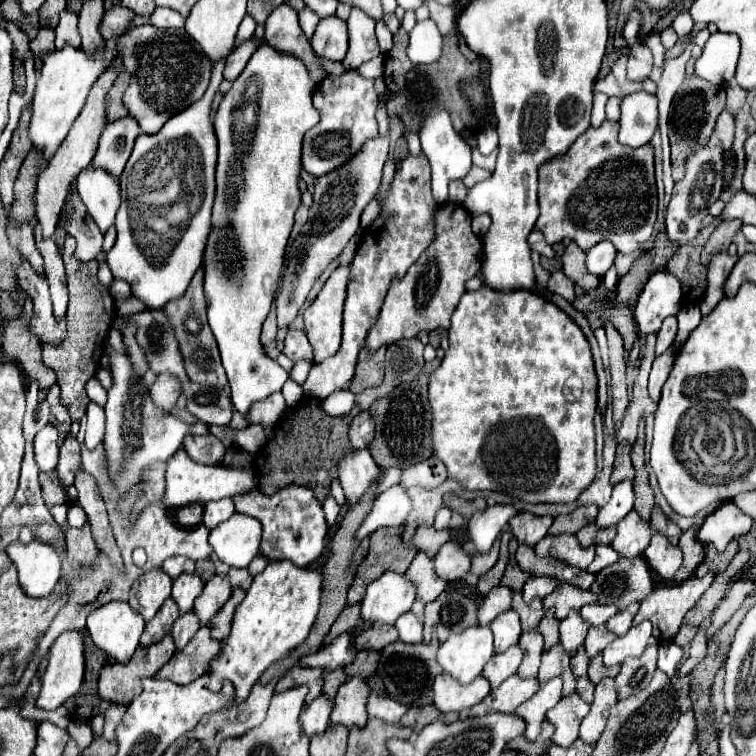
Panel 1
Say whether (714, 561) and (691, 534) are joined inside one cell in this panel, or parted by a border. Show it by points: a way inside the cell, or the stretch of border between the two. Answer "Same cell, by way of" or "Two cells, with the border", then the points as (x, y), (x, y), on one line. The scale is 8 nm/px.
Two cells, with the border (695, 574), (697, 568), (701, 565), (701, 562), (703, 562), (703, 560), (705, 559), (704, 545)

